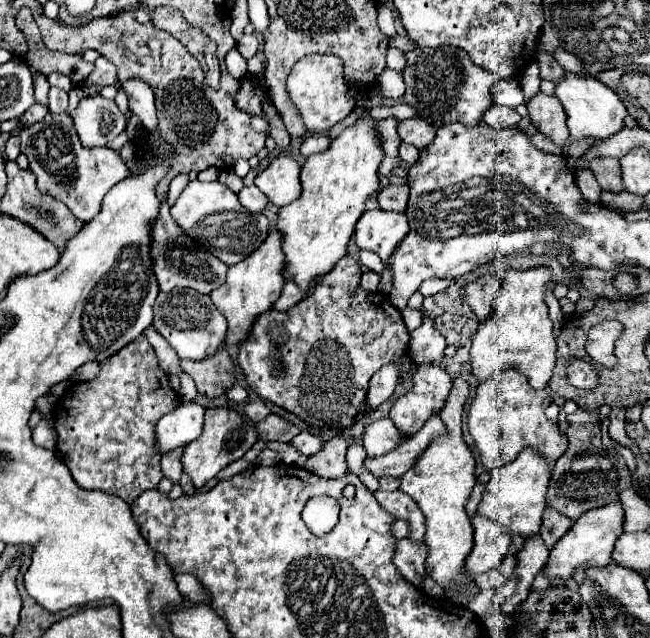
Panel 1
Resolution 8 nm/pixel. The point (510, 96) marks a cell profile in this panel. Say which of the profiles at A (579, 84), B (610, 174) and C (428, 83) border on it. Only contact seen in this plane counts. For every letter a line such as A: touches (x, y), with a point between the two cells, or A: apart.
A: apart
B: apart
C: touches (490, 91)

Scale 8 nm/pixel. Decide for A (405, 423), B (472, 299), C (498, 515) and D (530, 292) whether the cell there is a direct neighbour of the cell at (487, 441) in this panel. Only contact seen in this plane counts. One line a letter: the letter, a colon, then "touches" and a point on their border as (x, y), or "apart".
A: apart
B: apart
C: touches (520, 452)
D: touches (520, 373)

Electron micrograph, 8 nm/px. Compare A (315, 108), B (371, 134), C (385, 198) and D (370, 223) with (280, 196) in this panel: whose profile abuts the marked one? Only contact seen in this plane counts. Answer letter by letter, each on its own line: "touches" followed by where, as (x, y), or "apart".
A: apart
B: touches (300, 187)
C: apart
D: apart

